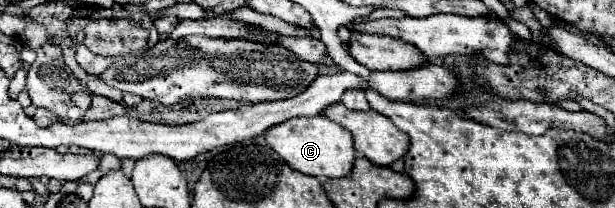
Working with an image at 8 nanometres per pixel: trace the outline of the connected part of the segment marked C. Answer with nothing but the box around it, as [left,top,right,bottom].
[266,116,356,178]

